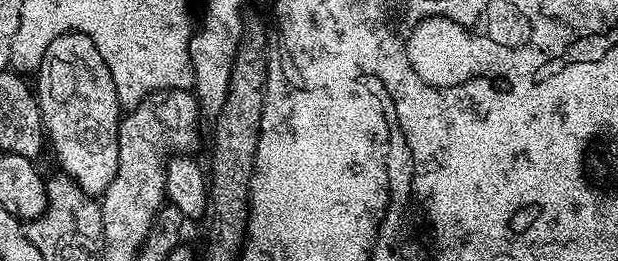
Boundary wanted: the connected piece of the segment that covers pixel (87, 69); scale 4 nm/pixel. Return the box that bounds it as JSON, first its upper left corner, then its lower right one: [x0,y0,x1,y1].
[34,33,122,198]

